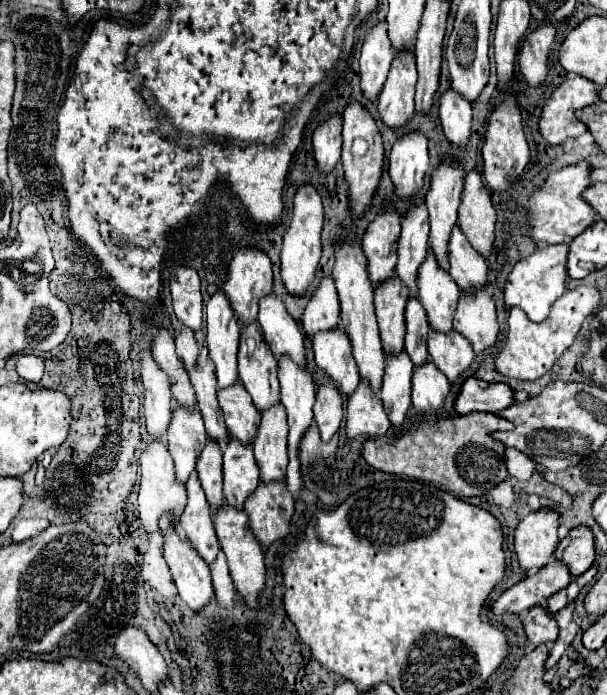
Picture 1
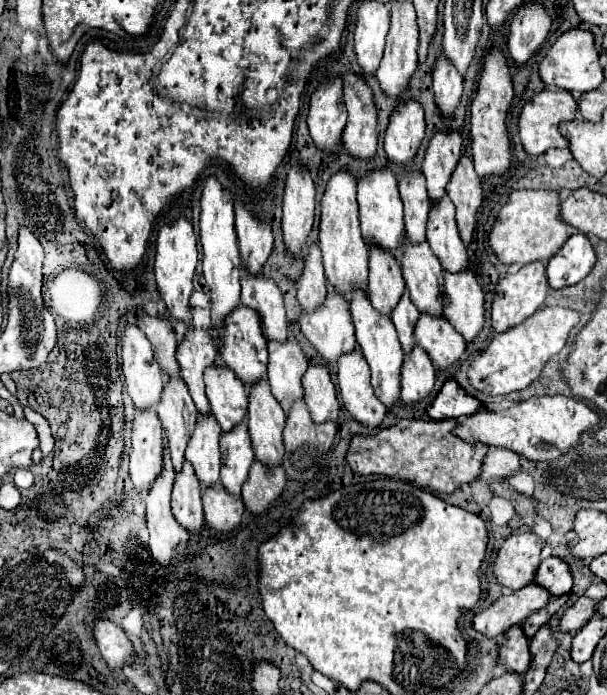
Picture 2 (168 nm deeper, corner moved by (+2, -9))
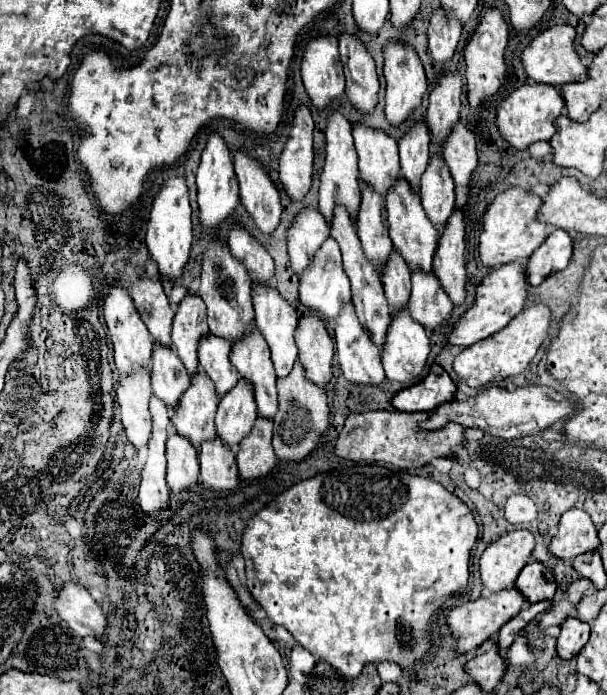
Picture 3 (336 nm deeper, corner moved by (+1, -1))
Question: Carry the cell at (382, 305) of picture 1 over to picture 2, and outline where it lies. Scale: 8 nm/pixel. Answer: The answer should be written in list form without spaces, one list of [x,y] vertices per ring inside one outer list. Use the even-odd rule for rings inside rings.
[[[369,246],[369,284],[367,284],[369,300],[375,310],[389,314],[393,306],[401,300],[405,290],[405,280],[401,276],[401,268],[393,254],[385,254],[377,250],[377,246]]]

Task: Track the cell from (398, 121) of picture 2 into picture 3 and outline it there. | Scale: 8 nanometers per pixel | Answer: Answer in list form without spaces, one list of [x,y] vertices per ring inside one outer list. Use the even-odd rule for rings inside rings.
[[[390,44],[384,50],[386,62],[384,62],[384,76],[386,76],[386,120],[390,122],[390,126],[400,126],[408,120],[408,116],[422,104],[422,96],[428,88],[426,82],[426,74],[422,68],[420,58],[416,56],[416,52],[410,46],[402,46],[402,44]]]

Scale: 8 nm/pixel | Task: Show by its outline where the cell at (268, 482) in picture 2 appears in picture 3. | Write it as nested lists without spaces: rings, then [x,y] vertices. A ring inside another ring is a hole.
[[[256,420],[250,438],[242,442],[236,454],[236,462],[242,480],[258,480],[274,470],[276,454],[272,448],[272,420]]]

